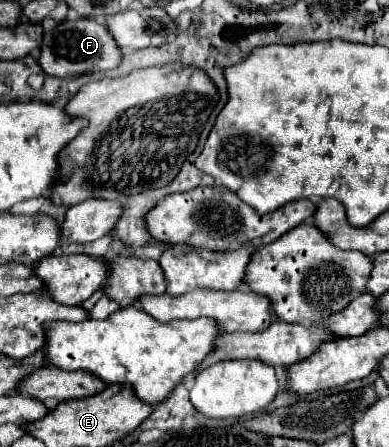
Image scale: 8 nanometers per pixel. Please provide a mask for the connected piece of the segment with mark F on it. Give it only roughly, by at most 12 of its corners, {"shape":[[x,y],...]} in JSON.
{"shape":[[95,19],[47,31],[39,65],[51,77],[109,71],[121,49]]}

